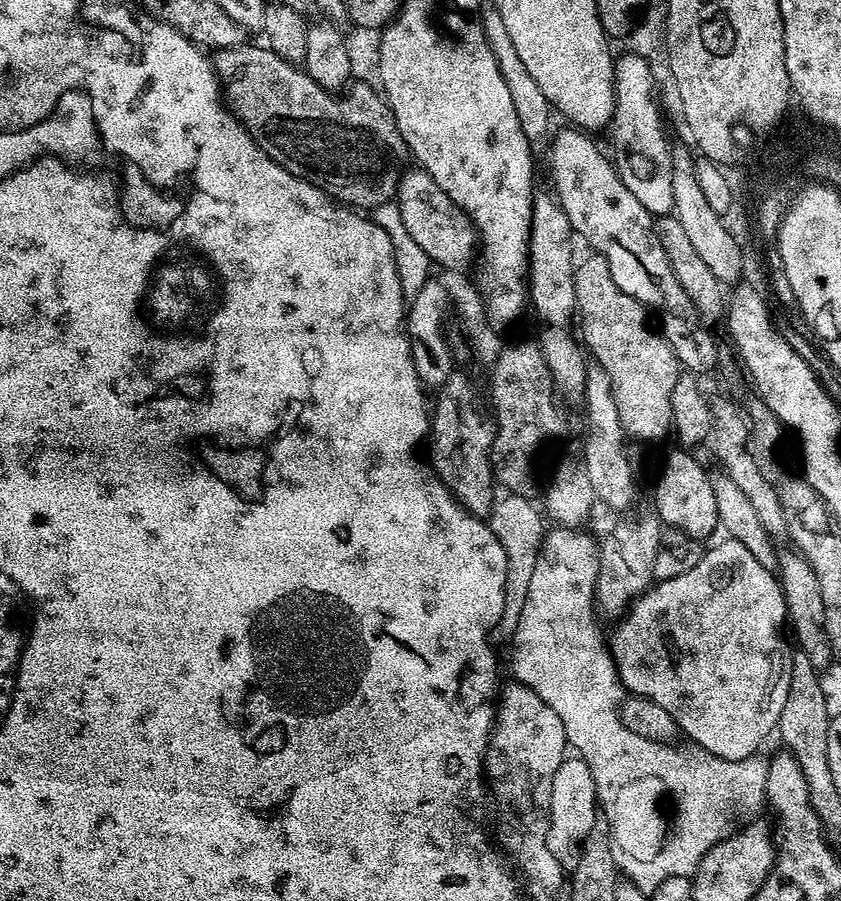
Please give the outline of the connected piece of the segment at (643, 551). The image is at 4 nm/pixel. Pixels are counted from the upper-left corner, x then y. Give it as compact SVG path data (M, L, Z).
M655 515L640 516L637 520L624 520L599 545L600 565L595 593L595 611L602 617L625 615L631 601L647 592L653 583L654 558L662 547L662 525Z

